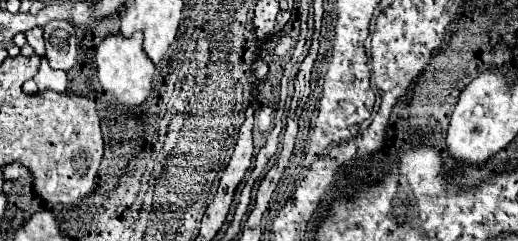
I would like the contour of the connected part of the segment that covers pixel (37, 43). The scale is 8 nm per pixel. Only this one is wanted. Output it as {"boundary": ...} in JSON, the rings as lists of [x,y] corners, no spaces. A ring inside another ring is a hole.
{"boundary":[[[32,28],[25,32],[26,42],[34,48],[38,56],[44,56],[44,38],[42,38],[42,28]]]}

